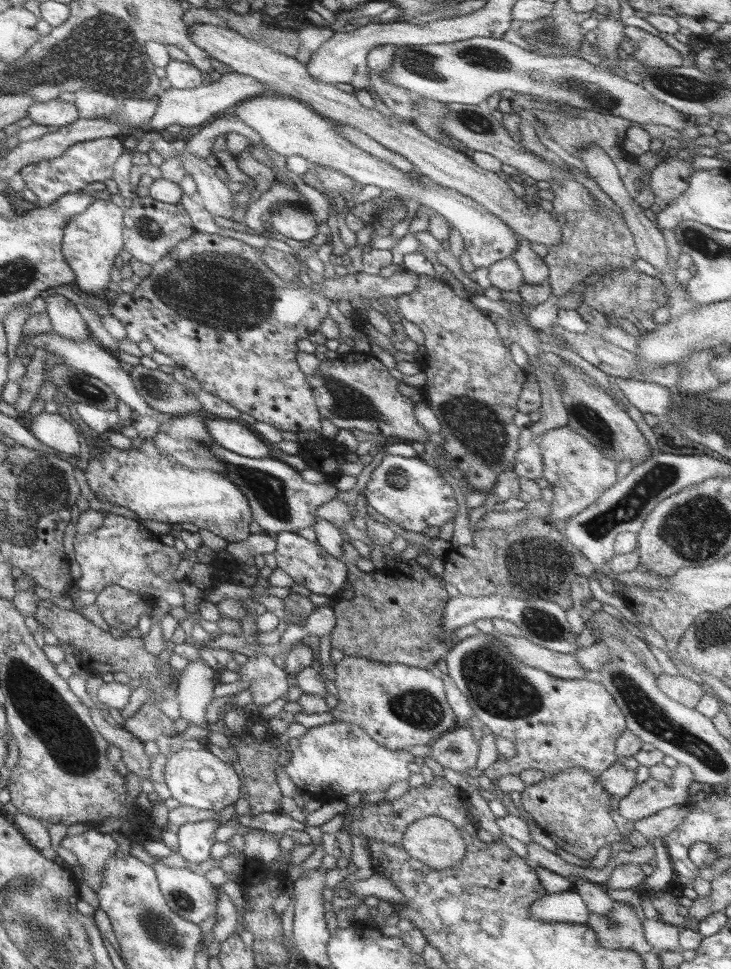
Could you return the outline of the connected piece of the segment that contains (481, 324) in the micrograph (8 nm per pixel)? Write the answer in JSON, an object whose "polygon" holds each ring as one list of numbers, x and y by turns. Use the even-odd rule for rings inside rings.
{"polygon":[[419,274,417,286,413,292,397,296,397,312,423,332,423,372,427,376,423,386,423,402,433,410,441,422,443,450,455,462,457,472,463,476,463,484,469,490,489,494,495,486,497,476,503,470,513,470,519,430,513,426,513,414,517,412,517,398,525,382,525,372,511,362,509,348,503,346,503,338,497,332,497,326,483,316,471,302,455,296,451,292,453,284,445,284,439,278]]}

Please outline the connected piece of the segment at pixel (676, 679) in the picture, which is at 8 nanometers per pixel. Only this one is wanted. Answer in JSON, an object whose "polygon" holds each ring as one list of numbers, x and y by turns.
{"polygon":[[663,674,655,676,655,688,669,700,673,700,679,706,685,708,695,708,695,704,701,700,703,690,697,686,697,682,693,678,683,678,681,676,669,676]]}

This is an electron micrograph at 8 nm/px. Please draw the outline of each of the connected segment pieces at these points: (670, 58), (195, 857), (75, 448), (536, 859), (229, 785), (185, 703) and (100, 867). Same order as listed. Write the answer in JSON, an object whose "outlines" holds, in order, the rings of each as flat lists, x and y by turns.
{"outlines":[[[625,26,623,28,625,40,635,48,631,58,637,60,643,66,661,70,661,68,673,68,673,66,681,66,683,58,677,50,669,48,659,36,647,34,639,28,633,26]],[[197,822,197,824,185,824,177,830,177,848,175,854,189,866,199,866,209,860,209,852,213,842,213,830,219,828,219,822]],[[43,410,39,416,35,416,35,418,31,416,29,430,41,444,45,444,61,454,77,456,77,452,79,452,79,442,77,442,79,434,59,414,47,414]],[[529,842,527,844,527,868,545,868,549,872,555,872,563,878,571,878,571,876,579,876,579,878,585,878,593,884,599,884,603,886,605,884,605,878,609,878,609,874,621,866,621,864,627,864,627,862,633,862,633,864,647,864,651,858,655,858,655,848,651,842,647,842,647,846,641,846,641,848,635,848,631,852,617,852,613,858,607,858,607,864,603,870,595,870,593,866,591,868,577,868,577,866,571,866,571,864,565,864,561,858,557,858,555,854,547,852,545,848,541,848,539,844,533,844]],[[189,744,177,752,167,754,163,780,171,798,175,798,179,806,191,806,197,810,213,810,213,812,233,806,237,802,237,792,241,784,239,770,233,764,217,760,207,748]],[[201,658,199,662,189,662,185,670,179,672,175,694,179,698,179,710,181,710,179,714,189,724,195,724,195,726,207,724,203,714,207,704,213,700,211,692,213,692,213,686,217,684,213,680,215,676,217,672,209,668]],[[89,828,85,834,65,836,61,840,61,846,75,856,83,872,81,876,83,884,87,884,93,892,97,892,107,862,117,854,117,844,111,838,111,834,99,834,95,832,95,828]]]}

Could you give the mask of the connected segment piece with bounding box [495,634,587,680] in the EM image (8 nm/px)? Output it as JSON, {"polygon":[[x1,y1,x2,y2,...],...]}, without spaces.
{"polygon":[[495,634,495,638,503,642,503,646,513,654,515,660,523,662,529,668,547,672,555,676,557,680,587,680,587,670,583,670,575,654,553,652,529,642,527,638,511,638,511,636,501,636,501,634,499,636]]}

